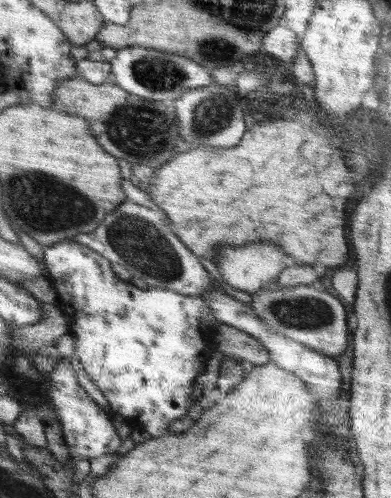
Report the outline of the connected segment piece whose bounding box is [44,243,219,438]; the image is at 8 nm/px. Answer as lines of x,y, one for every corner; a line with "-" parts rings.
50,245
44,248
44,260
50,279
59,289
63,289
60,298
66,300
66,310
61,307
61,311
74,337
80,364
103,392
111,410
126,420
139,420
152,438
171,434
168,425
188,414
196,377
204,371
212,356
219,352
216,337
205,335
206,331
213,332
218,325
212,317
212,308
196,296
182,295
167,288
143,287
134,281
120,279
110,267
112,262
95,249
88,248
88,245

